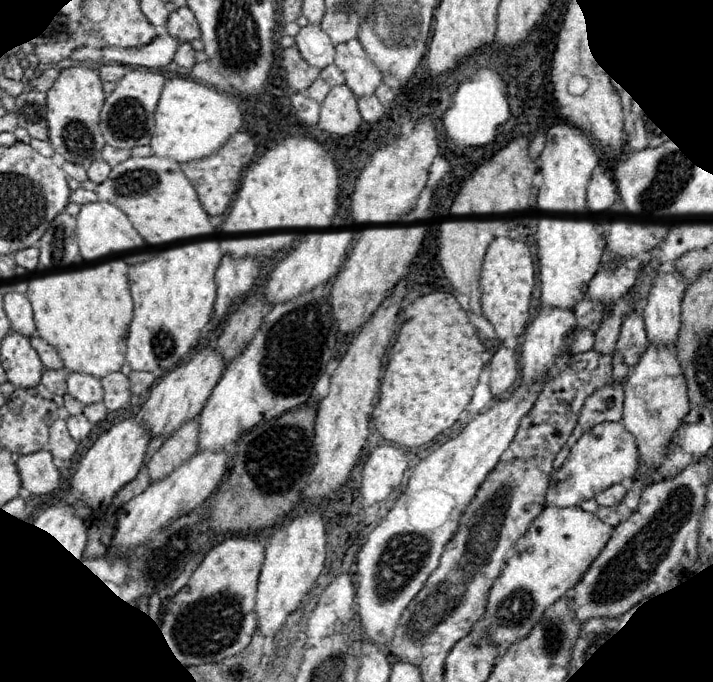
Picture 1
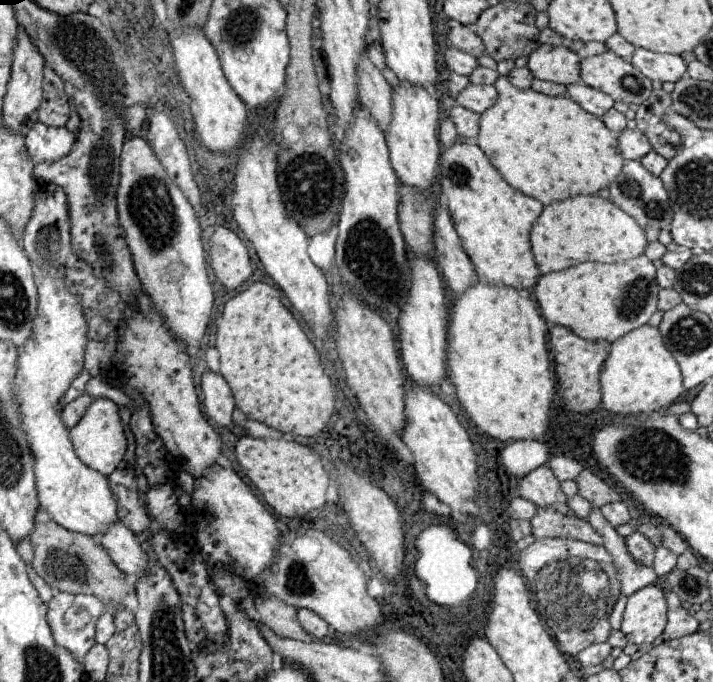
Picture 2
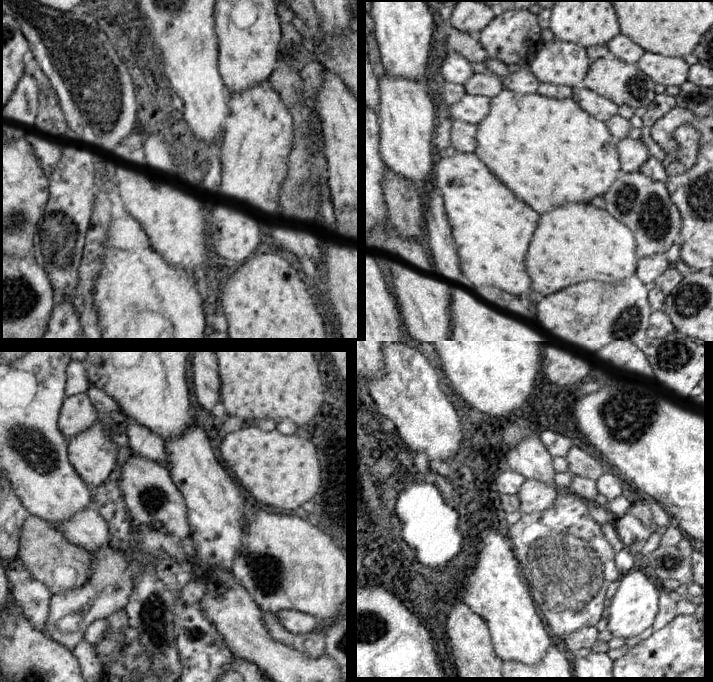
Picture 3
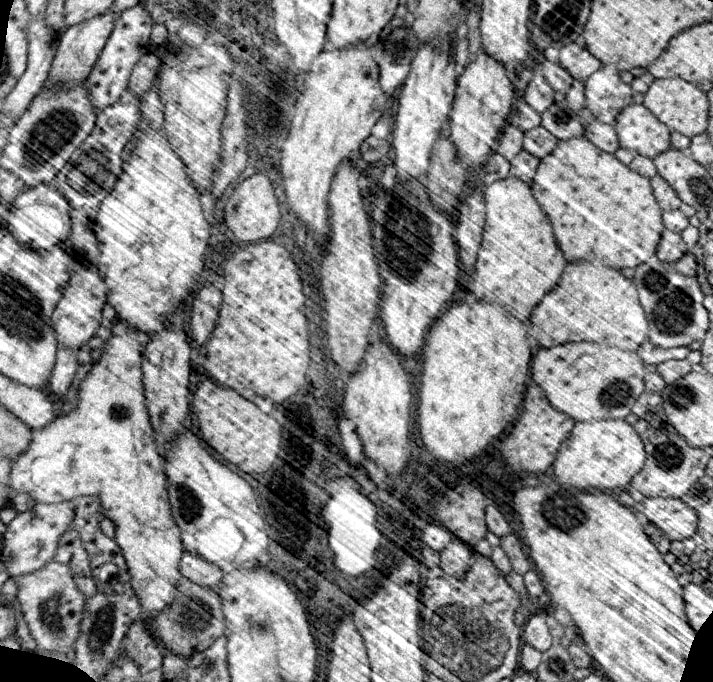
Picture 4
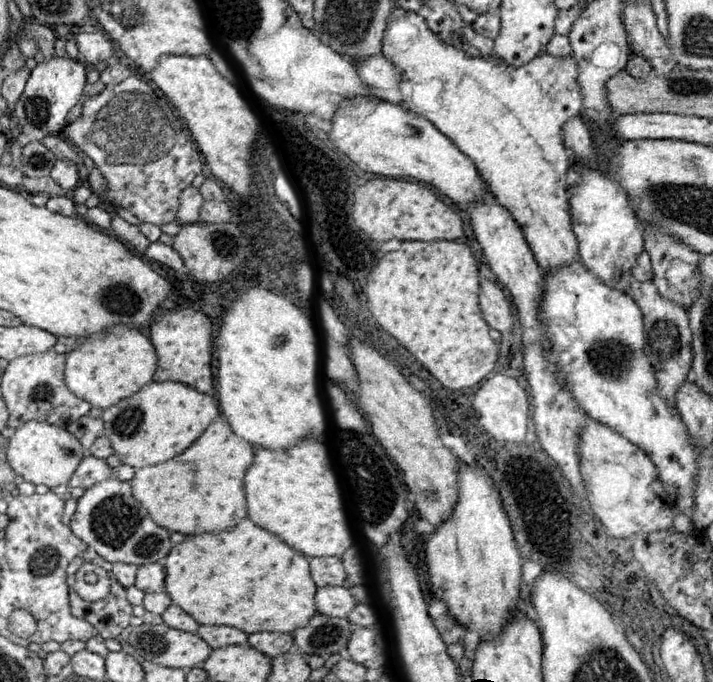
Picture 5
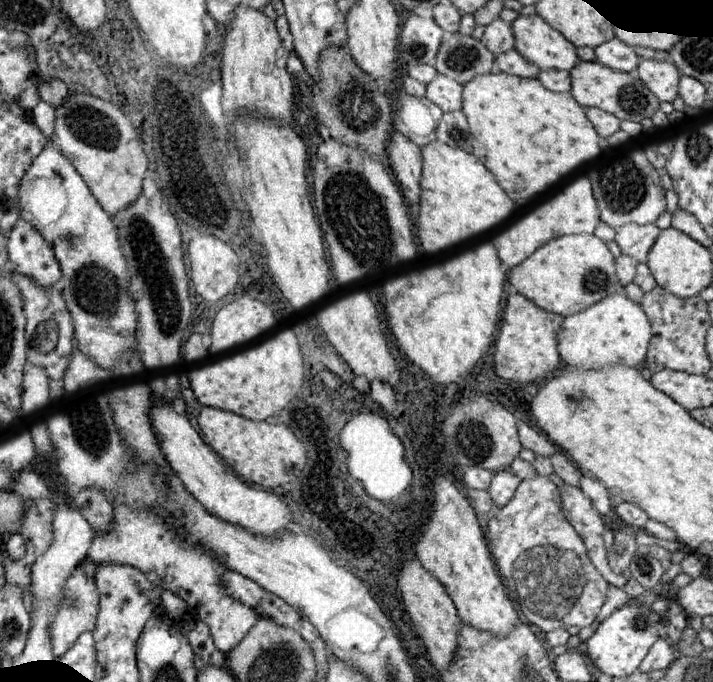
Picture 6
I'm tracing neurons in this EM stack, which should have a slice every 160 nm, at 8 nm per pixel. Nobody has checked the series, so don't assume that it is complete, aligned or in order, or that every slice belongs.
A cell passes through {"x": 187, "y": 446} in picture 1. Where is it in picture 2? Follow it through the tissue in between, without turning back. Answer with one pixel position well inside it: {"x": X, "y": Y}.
{"x": 374, "y": 91}

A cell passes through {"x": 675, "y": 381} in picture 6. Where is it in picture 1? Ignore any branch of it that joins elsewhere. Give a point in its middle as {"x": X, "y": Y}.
{"x": 118, "y": 20}

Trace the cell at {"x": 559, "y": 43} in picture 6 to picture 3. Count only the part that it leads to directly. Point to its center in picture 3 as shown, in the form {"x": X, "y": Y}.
{"x": 556, "y": 63}

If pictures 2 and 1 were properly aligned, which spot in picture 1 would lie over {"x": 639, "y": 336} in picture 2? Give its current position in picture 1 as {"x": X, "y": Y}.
{"x": 163, "y": 154}

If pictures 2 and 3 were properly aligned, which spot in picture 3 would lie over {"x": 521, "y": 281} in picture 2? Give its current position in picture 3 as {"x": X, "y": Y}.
{"x": 523, "y": 299}

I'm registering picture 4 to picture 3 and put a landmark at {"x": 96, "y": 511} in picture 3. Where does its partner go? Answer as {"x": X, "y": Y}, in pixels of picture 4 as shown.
{"x": 62, "y": 409}

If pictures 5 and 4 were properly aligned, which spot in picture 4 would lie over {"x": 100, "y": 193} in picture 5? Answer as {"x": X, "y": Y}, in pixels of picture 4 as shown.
{"x": 515, "y": 601}

